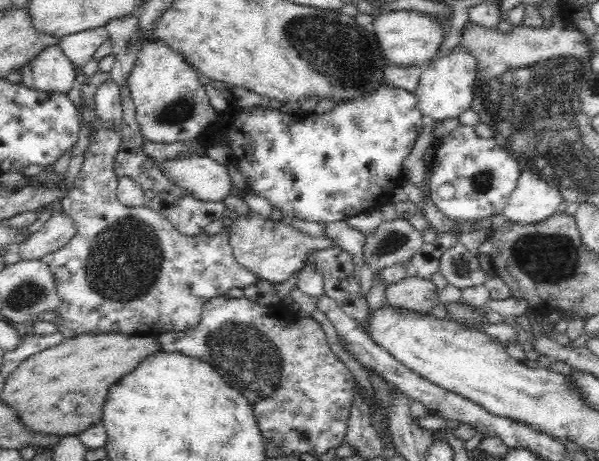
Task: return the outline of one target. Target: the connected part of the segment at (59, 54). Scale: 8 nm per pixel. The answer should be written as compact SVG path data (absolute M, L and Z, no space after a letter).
M57 43L41 48L41 52L31 58L27 66L21 66L18 73L22 86L35 90L68 93L76 86L75 67Z

